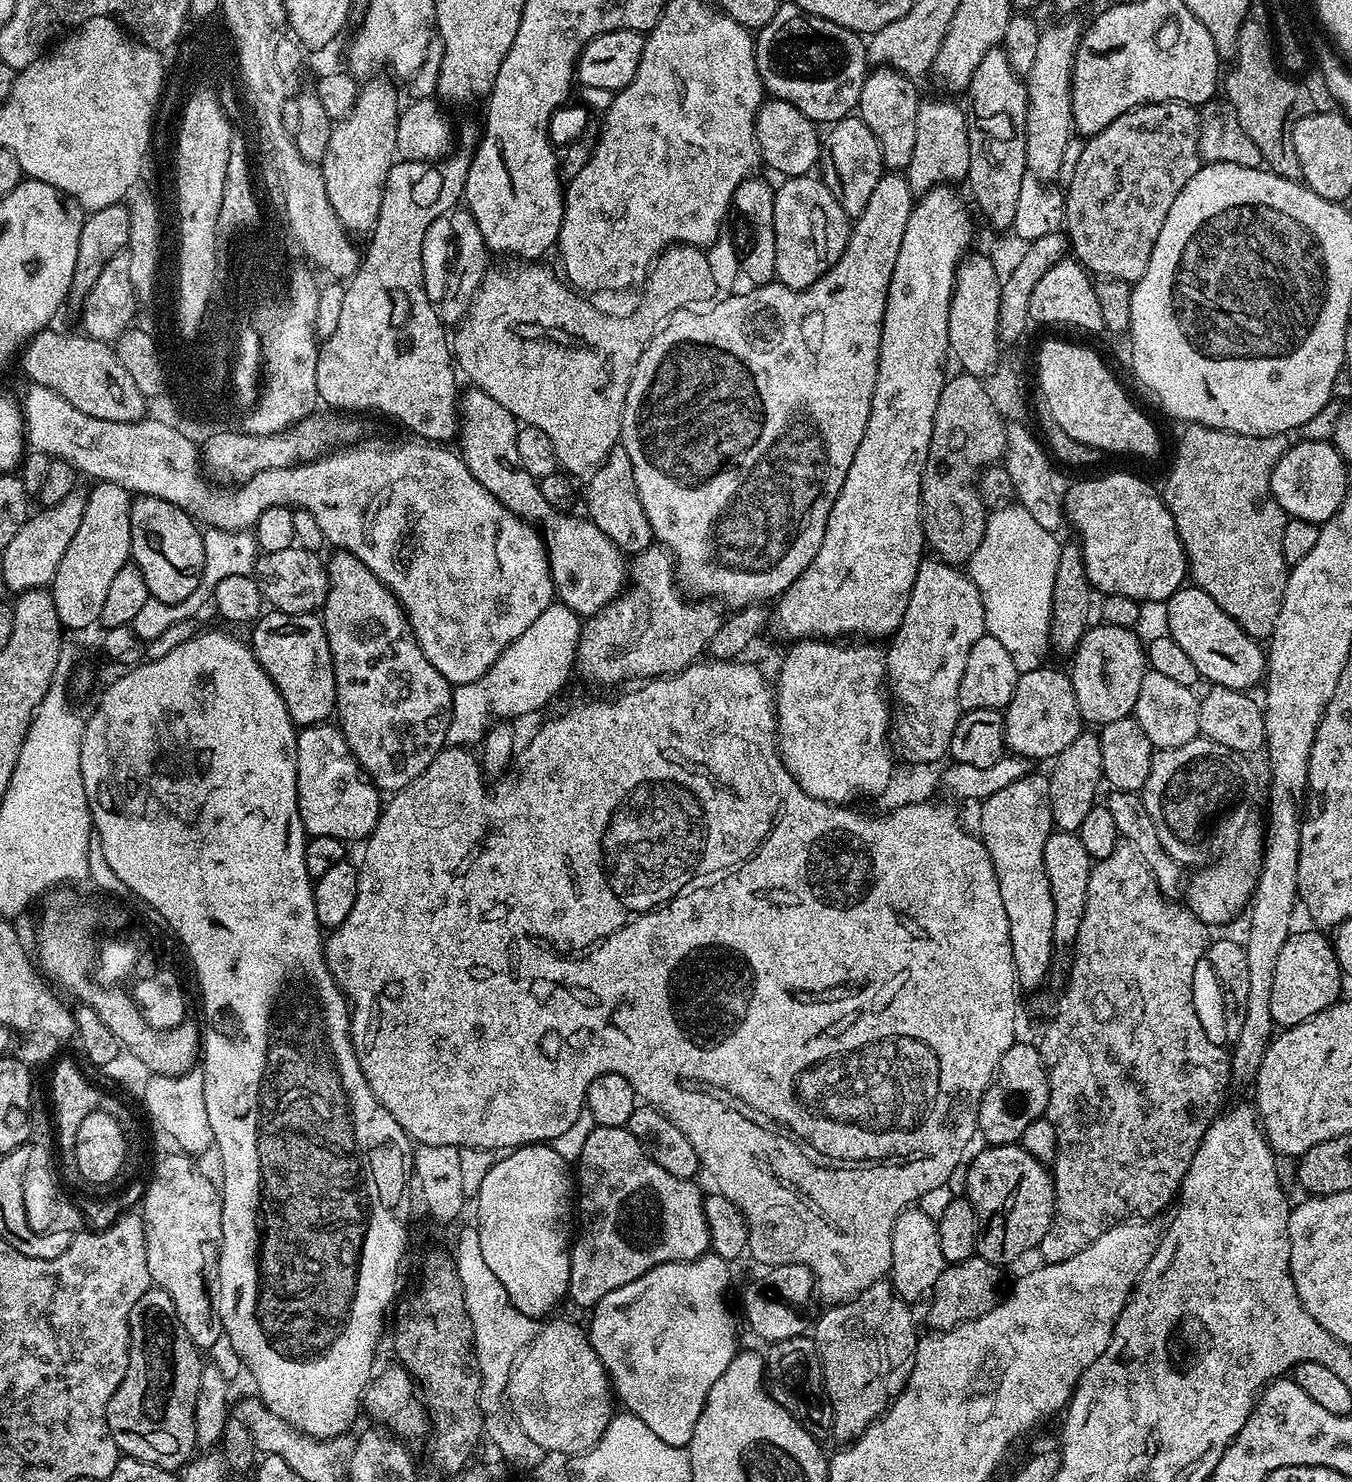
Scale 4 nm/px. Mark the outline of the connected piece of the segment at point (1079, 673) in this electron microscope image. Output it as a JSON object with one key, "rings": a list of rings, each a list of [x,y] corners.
{"rings":[[[1103,622],[1097,625],[1089,627],[1072,653],[1070,675],[1081,721],[1103,726],[1133,715],[1146,671],[1146,648],[1133,629]]]}

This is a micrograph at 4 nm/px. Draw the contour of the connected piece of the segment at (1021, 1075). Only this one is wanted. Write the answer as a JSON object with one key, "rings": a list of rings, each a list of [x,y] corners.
{"rings":[[[1017,1042],[1002,1054],[1002,1062],[998,1062],[996,1073],[992,1075],[990,1086],[985,1090],[978,1110],[976,1127],[979,1135],[984,1135],[983,1143],[1014,1144],[1019,1142],[1022,1134],[1026,1134],[1026,1126],[1030,1122],[1041,1119],[1048,1110],[1048,1070],[1044,1059],[1040,1057],[1040,1049],[1035,1043]]]}

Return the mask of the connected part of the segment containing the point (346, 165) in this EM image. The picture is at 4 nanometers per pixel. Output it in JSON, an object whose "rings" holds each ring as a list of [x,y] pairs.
{"rings":[[[373,75],[359,85],[355,106],[350,114],[333,123],[330,146],[326,146],[326,154],[318,165],[326,182],[326,198],[350,234],[371,233],[382,206],[386,178],[397,155],[396,139],[402,101],[391,84],[393,81],[385,76]]]}

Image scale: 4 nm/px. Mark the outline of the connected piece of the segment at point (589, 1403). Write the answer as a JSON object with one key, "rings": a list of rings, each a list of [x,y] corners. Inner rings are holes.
{"rings":[[[552,1320],[541,1327],[540,1333],[534,1338],[534,1342],[530,1342],[530,1346],[516,1361],[516,1365],[512,1367],[510,1374],[510,1382],[508,1383],[508,1406],[512,1413],[512,1417],[518,1422],[518,1426],[522,1426],[522,1430],[526,1430],[526,1435],[537,1443],[538,1446],[544,1449],[545,1453],[565,1452],[568,1458],[571,1458],[579,1453],[588,1452],[598,1442],[598,1438],[602,1438],[602,1434],[606,1430],[606,1426],[612,1420],[614,1415],[614,1393],[612,1390],[612,1381],[608,1379],[608,1371],[602,1366],[602,1362],[598,1358],[598,1354],[594,1350],[594,1346],[588,1340],[587,1331],[583,1327],[580,1328],[576,1324],[571,1324],[568,1320]]]}

